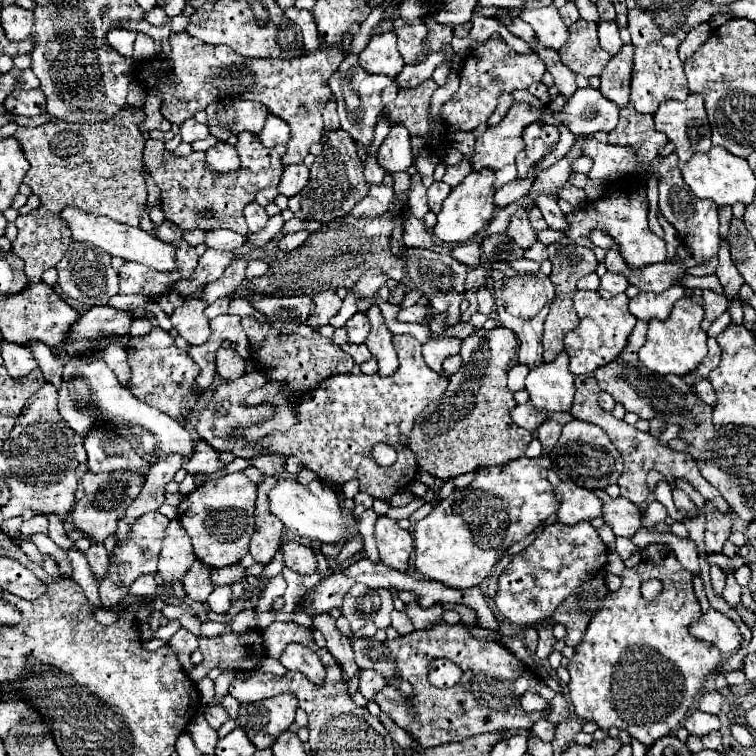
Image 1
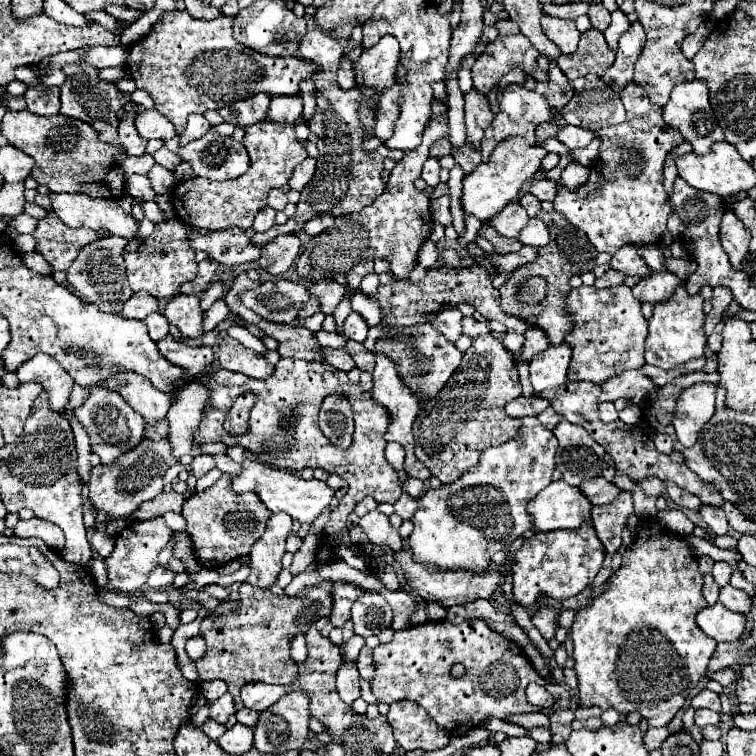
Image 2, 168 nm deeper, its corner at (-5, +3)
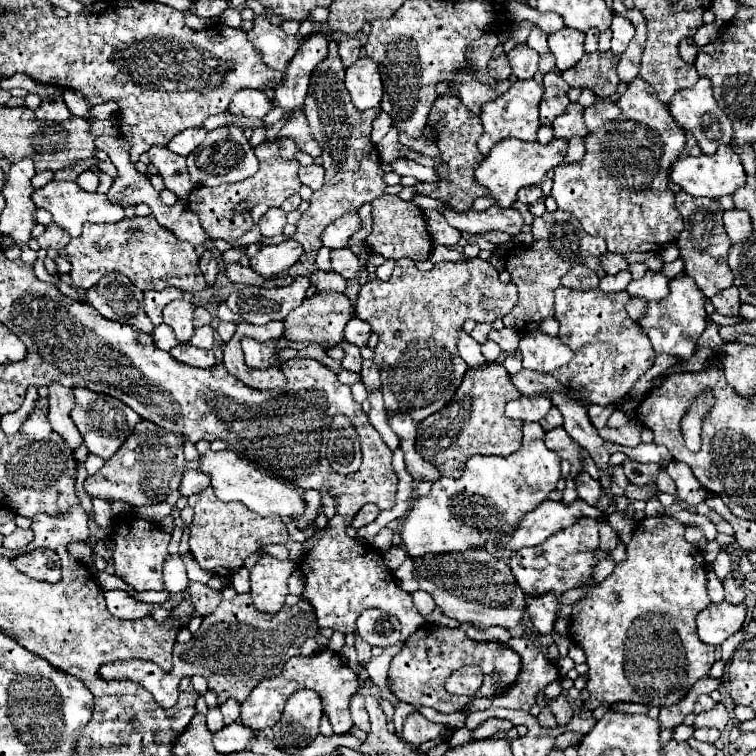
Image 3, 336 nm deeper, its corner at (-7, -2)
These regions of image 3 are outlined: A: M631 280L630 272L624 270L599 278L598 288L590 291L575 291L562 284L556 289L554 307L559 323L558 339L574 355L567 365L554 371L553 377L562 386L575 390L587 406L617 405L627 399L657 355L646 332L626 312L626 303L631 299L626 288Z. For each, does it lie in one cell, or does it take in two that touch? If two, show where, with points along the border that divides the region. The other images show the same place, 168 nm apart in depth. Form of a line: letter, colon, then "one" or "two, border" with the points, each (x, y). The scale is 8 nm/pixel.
A: two, border (597, 288), (605, 292), (625, 291)

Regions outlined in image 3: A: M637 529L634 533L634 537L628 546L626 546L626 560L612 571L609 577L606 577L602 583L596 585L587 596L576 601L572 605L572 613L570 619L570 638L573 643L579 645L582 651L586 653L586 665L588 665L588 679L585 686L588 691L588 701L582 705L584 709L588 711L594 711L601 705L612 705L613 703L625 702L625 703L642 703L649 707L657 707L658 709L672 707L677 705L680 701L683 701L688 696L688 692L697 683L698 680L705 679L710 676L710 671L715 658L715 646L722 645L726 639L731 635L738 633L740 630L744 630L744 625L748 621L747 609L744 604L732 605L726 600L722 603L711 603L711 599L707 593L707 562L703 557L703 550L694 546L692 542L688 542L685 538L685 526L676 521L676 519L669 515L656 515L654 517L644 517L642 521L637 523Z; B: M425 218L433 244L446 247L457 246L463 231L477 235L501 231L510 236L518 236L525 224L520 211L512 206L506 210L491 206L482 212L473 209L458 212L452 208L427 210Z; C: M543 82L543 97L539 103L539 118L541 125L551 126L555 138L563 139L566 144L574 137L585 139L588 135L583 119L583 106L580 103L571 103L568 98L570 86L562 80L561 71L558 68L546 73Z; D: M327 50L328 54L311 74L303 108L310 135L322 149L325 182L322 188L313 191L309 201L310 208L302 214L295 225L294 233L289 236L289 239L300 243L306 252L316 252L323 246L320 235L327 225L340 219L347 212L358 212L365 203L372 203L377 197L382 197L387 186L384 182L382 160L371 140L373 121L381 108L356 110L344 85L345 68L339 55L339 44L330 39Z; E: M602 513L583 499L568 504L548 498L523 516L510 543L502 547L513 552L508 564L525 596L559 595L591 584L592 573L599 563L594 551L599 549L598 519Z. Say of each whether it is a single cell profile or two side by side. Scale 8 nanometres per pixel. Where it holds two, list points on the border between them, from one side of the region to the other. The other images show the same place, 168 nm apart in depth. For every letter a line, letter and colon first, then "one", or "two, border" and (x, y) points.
A: two, border (711, 603), (695, 617), (695, 624), (698, 637), (714, 646)
B: two, border (441, 211), (443, 217), (452, 226), (461, 231)
C: two, border (571, 103), (553, 121), (551, 126)
D: one
E: two, border (597, 520), (593, 517), (582, 517), (541, 543), (513, 552)

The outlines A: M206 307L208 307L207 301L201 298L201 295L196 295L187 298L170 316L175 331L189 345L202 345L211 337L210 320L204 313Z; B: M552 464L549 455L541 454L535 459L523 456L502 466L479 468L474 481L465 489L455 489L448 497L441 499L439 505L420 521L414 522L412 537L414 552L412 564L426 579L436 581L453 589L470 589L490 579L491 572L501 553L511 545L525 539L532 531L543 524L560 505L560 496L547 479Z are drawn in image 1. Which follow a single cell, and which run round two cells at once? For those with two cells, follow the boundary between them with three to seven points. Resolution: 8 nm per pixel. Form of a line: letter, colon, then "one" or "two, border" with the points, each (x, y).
A: one
B: one

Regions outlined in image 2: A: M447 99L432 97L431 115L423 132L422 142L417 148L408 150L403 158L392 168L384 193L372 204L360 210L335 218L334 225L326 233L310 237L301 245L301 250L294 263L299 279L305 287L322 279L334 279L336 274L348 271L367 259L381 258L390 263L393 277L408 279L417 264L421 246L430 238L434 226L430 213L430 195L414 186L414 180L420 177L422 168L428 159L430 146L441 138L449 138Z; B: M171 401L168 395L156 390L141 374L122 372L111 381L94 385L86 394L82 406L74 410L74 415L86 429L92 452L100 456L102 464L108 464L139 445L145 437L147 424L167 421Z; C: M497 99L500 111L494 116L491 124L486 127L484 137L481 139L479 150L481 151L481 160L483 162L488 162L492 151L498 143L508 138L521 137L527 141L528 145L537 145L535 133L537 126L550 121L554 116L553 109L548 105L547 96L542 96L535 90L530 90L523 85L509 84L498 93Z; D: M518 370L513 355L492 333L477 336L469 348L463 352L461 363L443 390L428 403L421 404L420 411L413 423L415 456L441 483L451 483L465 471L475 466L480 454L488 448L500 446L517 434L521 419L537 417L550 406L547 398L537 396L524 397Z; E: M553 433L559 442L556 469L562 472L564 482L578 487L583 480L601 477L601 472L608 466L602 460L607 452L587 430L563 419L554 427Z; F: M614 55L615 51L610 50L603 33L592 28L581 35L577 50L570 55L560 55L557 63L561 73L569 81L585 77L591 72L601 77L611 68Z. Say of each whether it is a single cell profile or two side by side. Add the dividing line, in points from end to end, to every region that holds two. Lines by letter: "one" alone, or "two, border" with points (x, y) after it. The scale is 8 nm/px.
A: one
B: two, border (99, 385), (105, 385), (114, 389), (148, 423)
C: one
D: two, border (520, 395), (511, 399), (503, 406), (510, 415), (520, 419)
E: one
F: one

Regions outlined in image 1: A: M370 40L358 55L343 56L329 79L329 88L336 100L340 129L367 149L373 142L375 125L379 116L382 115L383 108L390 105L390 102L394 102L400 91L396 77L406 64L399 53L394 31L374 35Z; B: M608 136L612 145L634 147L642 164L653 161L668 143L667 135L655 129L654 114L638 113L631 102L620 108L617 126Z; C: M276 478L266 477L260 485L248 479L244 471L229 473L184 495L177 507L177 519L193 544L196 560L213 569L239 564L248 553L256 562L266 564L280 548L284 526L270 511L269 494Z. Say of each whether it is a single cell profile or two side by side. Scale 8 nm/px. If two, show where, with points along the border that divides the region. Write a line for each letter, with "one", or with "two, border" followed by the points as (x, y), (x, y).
A: two, border (358, 55), (359, 64), (369, 72), (386, 74), (395, 78)
B: one
C: two, border (258, 485), (253, 507), (253, 532), (250, 537), (248, 552)

